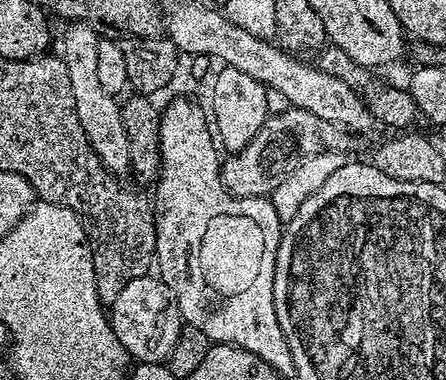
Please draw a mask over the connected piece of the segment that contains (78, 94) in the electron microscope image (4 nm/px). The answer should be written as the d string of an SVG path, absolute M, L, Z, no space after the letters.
M72 21L63 34L63 52L61 58L66 64L70 85L73 89L73 98L77 107L77 118L81 121L82 129L89 138L90 145L99 157L102 164L114 175L130 171L129 144L123 126L123 118L118 99L101 85L98 71L103 59L101 53L101 38L87 24L81 21Z

